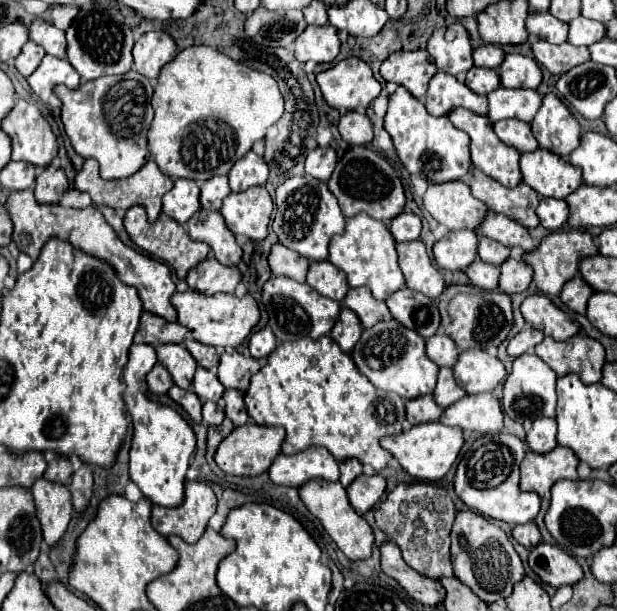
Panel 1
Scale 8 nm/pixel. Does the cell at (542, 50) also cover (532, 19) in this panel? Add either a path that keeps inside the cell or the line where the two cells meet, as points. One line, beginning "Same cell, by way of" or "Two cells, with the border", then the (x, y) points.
Two cells, with the border (531, 38), (542, 38), (543, 40), (547, 40), (547, 42), (556, 45), (563, 44), (563, 42), (567, 41)

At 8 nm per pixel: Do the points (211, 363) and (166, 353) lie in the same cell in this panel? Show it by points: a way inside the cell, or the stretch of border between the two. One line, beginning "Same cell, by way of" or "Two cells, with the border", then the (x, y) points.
Two cells, with the border (182, 343), (185, 350), (195, 358), (198, 367)

